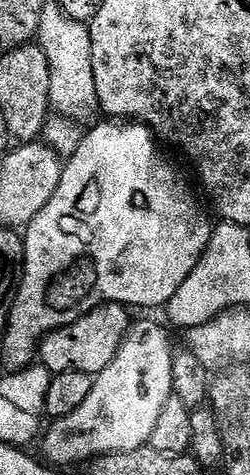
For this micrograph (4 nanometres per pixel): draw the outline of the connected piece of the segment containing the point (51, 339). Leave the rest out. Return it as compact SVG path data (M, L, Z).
M102 305L94 311L87 311L83 317L79 317L79 321L46 335L39 344L40 366L54 376L70 373L86 377L100 375L107 365L111 365L111 361L115 361L119 349L125 343L125 336L131 327L128 314L130 312L124 306Z

